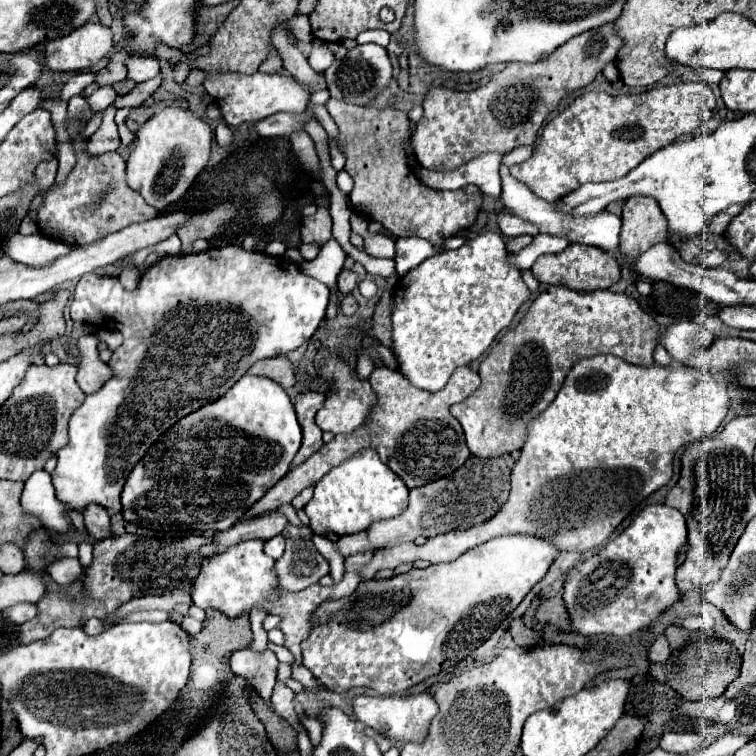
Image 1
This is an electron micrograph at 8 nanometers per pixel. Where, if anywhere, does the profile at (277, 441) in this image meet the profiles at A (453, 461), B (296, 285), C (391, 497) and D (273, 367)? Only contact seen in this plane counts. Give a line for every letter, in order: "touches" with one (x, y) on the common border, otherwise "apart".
A: touches (265, 494)
B: touches (168, 429)
C: apart
D: touches (268, 378)

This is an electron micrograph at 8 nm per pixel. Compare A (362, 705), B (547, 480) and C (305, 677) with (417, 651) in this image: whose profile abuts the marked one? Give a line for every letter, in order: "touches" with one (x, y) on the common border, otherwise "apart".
A: touches (389, 695)
B: touches (499, 536)
C: touches (311, 672)

